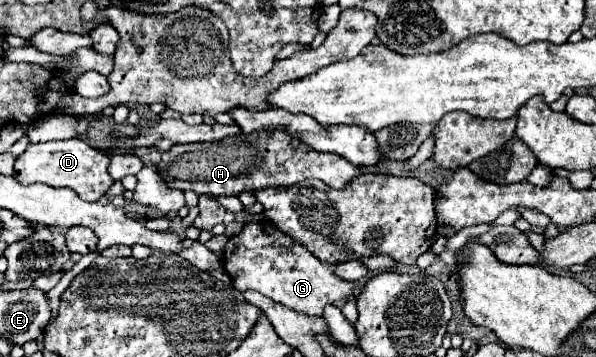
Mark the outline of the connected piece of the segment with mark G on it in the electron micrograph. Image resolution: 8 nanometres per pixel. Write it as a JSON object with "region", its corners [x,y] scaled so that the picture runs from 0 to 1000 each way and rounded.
{"region":[[[450,613],[413,625],[409,641],[386,664],[376,692],[376,754],[389,776],[393,810],[403,821],[423,810],[463,849],[500,877],[517,877],[520,888],[540,888],[547,854],[564,843],[581,843],[597,821],[597,793],[581,787],[560,765],[560,742],[530,725],[507,681],[473,653]]]}

